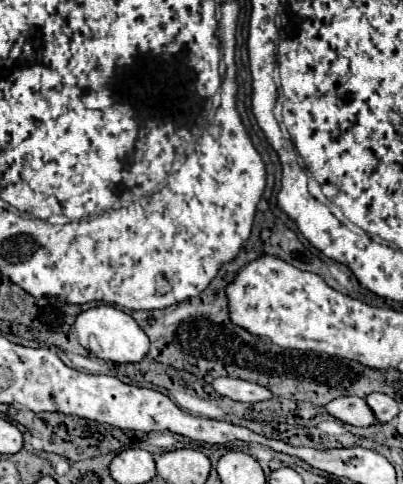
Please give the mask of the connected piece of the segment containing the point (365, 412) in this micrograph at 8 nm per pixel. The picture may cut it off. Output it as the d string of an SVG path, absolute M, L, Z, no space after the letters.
M339 397L327 403L325 407L333 417L355 427L369 427L377 423L375 415L371 413L371 407L361 397Z

